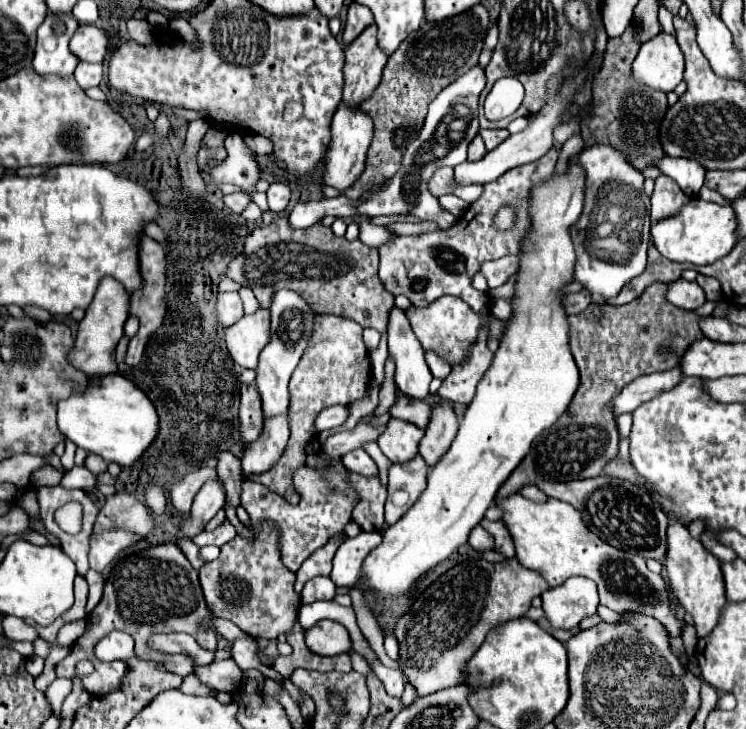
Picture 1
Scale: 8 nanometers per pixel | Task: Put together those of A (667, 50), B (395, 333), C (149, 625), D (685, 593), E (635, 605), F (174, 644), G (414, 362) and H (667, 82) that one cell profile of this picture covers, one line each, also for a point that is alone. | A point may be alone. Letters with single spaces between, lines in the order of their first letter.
A H
B G
C
D
E
F

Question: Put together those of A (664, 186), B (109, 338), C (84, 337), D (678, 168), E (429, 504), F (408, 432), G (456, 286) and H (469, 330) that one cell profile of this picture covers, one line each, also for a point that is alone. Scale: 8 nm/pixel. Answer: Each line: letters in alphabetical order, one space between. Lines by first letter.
A
B C
D
E
F
G
H

